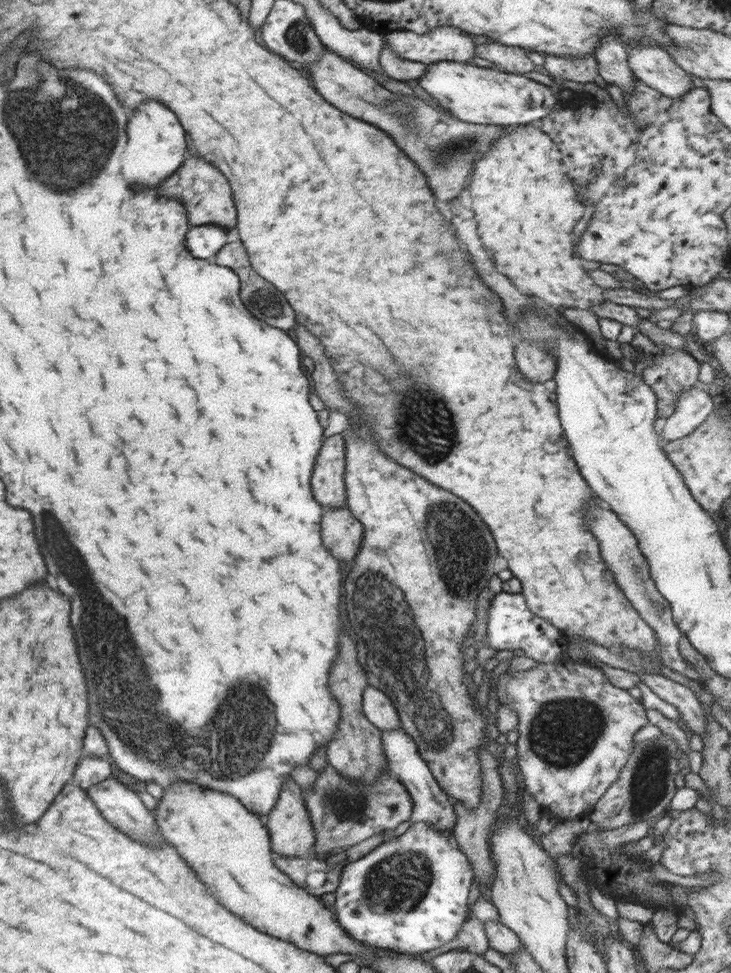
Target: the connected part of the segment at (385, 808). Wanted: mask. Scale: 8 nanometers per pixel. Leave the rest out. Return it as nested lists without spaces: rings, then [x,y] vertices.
[[[327,764],[317,772],[314,785],[303,792],[305,807],[315,832],[313,856],[323,859],[328,852],[345,850],[370,836],[394,830],[411,819],[413,800],[406,787],[394,775],[382,771],[373,783],[343,777],[332,765]]]

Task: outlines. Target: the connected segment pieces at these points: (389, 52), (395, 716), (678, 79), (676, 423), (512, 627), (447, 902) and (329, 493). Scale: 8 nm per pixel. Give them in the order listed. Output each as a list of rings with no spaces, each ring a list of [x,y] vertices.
[[[381,34],[384,39],[384,46],[379,54],[379,63],[382,71],[391,79],[405,82],[410,79],[418,79],[424,76],[428,70],[428,64],[404,60],[396,54],[390,45],[386,45],[386,34]]]
[[[368,686],[363,690],[362,704],[364,716],[380,730],[389,731],[403,726],[397,708],[376,687]]]
[[[660,45],[626,46],[626,52],[634,77],[666,97],[680,98],[697,85]]]
[[[698,386],[685,390],[662,428],[662,443],[674,442],[692,434],[713,411],[714,403],[706,388]]]
[[[502,591],[494,595],[488,608],[487,624],[487,644],[499,650],[511,650],[529,656],[539,663],[552,663],[562,650],[569,645],[565,633],[549,620],[536,616],[528,609],[524,595],[520,593],[510,594]]]
[[[416,822],[412,823],[402,835],[384,841],[375,847],[371,853],[366,854],[354,862],[347,863],[346,866],[344,866],[343,871],[341,872],[340,884],[337,885],[335,892],[336,901],[332,906],[332,910],[334,911],[334,914],[337,915],[339,924],[345,928],[350,936],[353,936],[359,942],[363,942],[368,946],[396,950],[397,952],[405,953],[406,955],[418,955],[421,952],[428,952],[429,950],[434,950],[434,948],[444,946],[444,944],[450,942],[456,934],[458,934],[462,924],[464,924],[470,915],[468,907],[468,892],[470,892],[470,888],[472,888],[473,880],[474,874],[471,862],[468,860],[465,852],[462,852],[454,834],[439,831],[426,822]]]
[[[345,433],[323,439],[311,476],[314,498],[326,509],[346,505]]]

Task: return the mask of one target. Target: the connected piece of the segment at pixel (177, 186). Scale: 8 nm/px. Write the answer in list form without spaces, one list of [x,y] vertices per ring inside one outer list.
[[[188,156],[183,160],[182,166],[164,179],[157,189],[162,198],[178,200],[186,208],[190,226],[215,224],[223,226],[228,232],[236,226],[237,210],[232,202],[230,184],[220,170],[216,170],[202,158]]]

